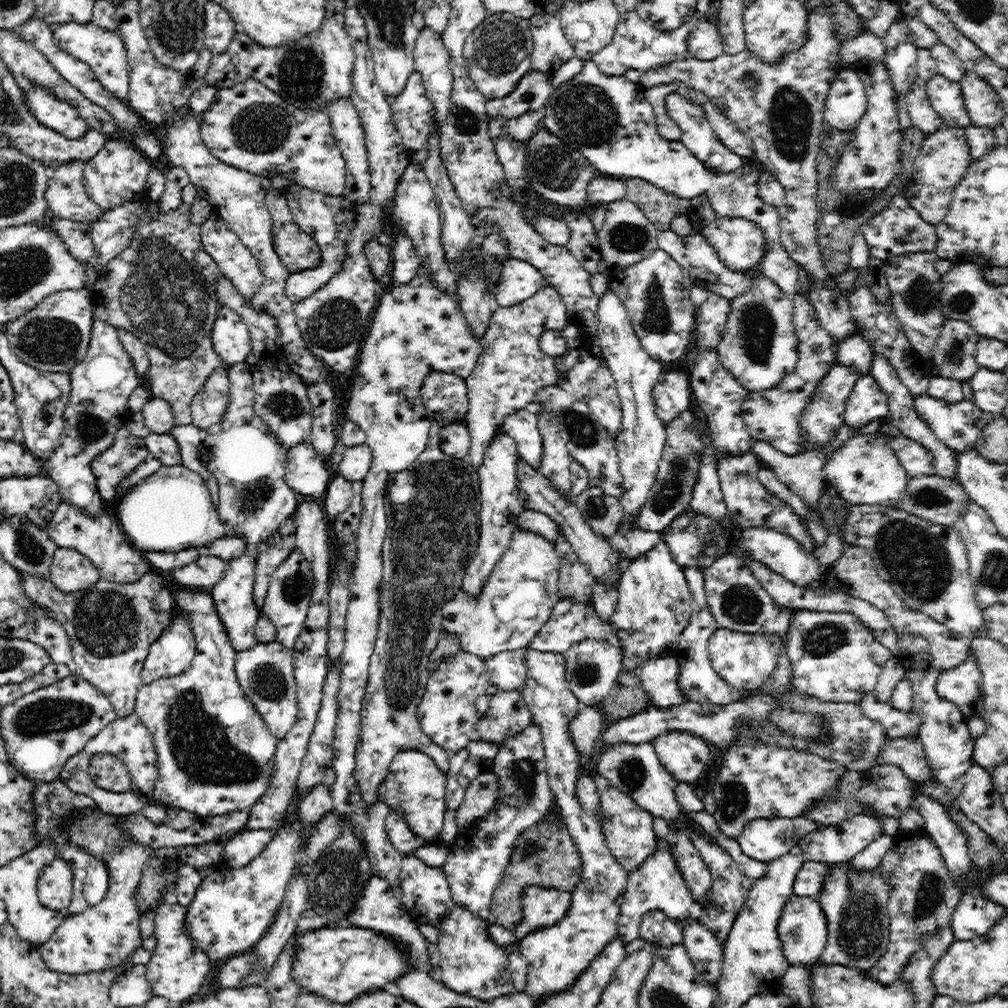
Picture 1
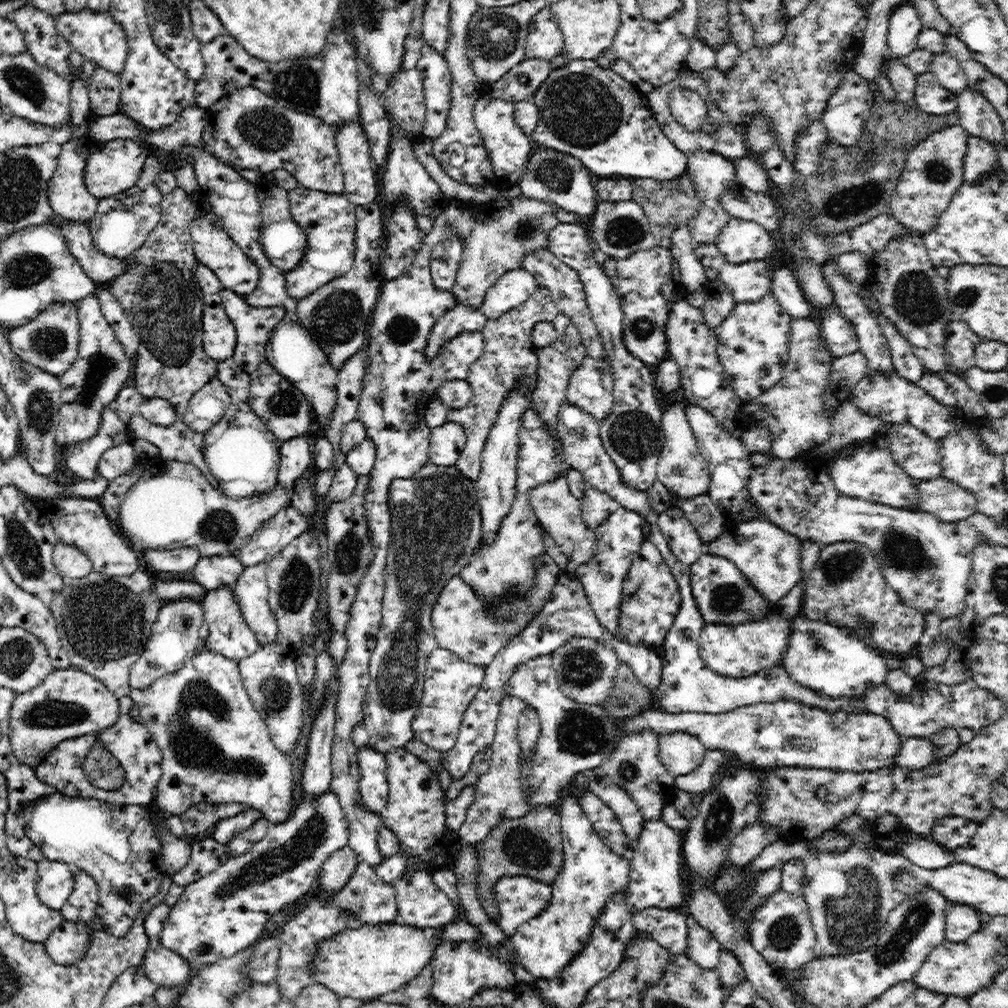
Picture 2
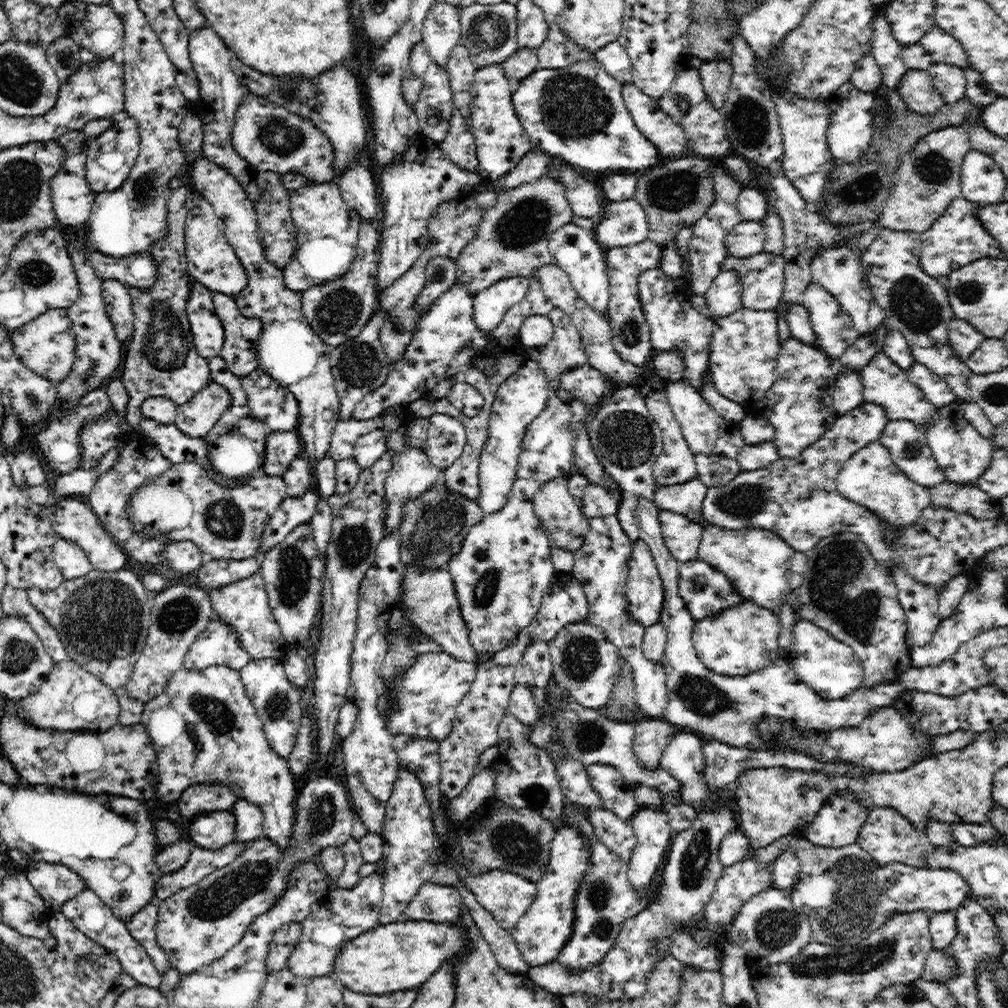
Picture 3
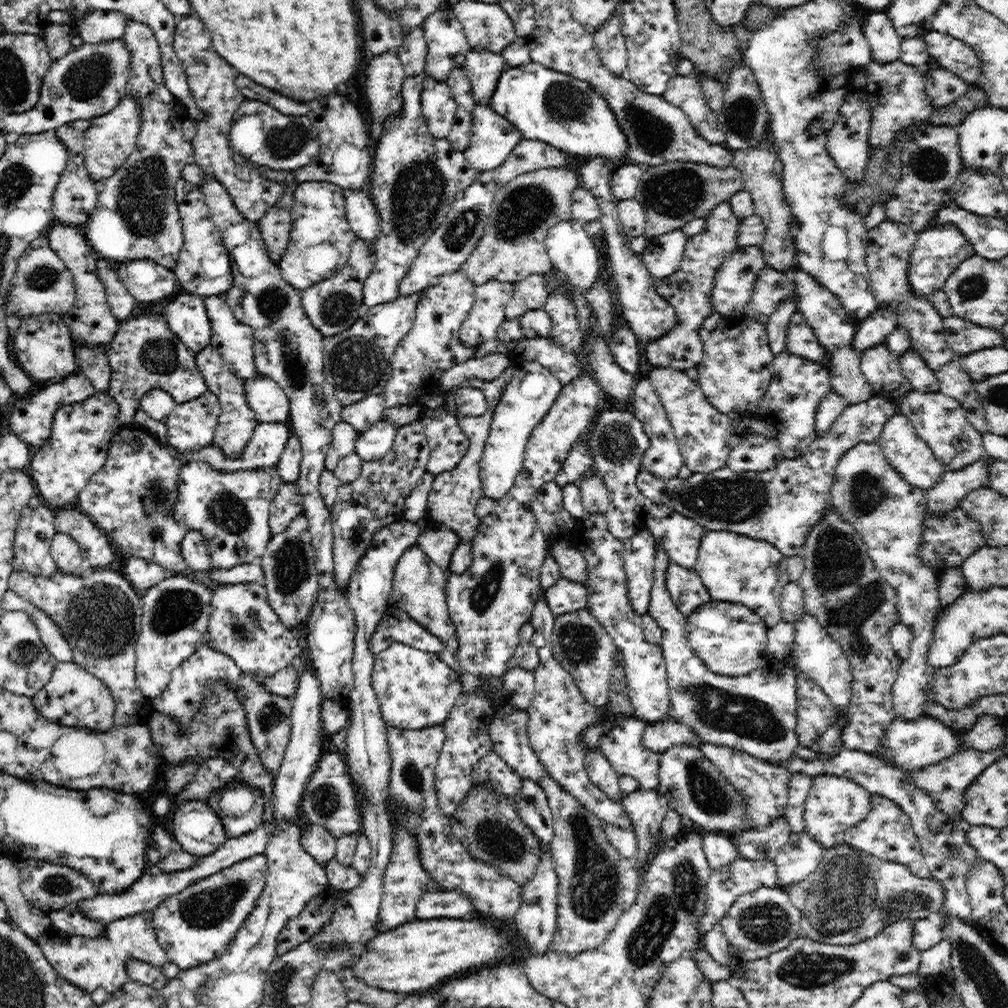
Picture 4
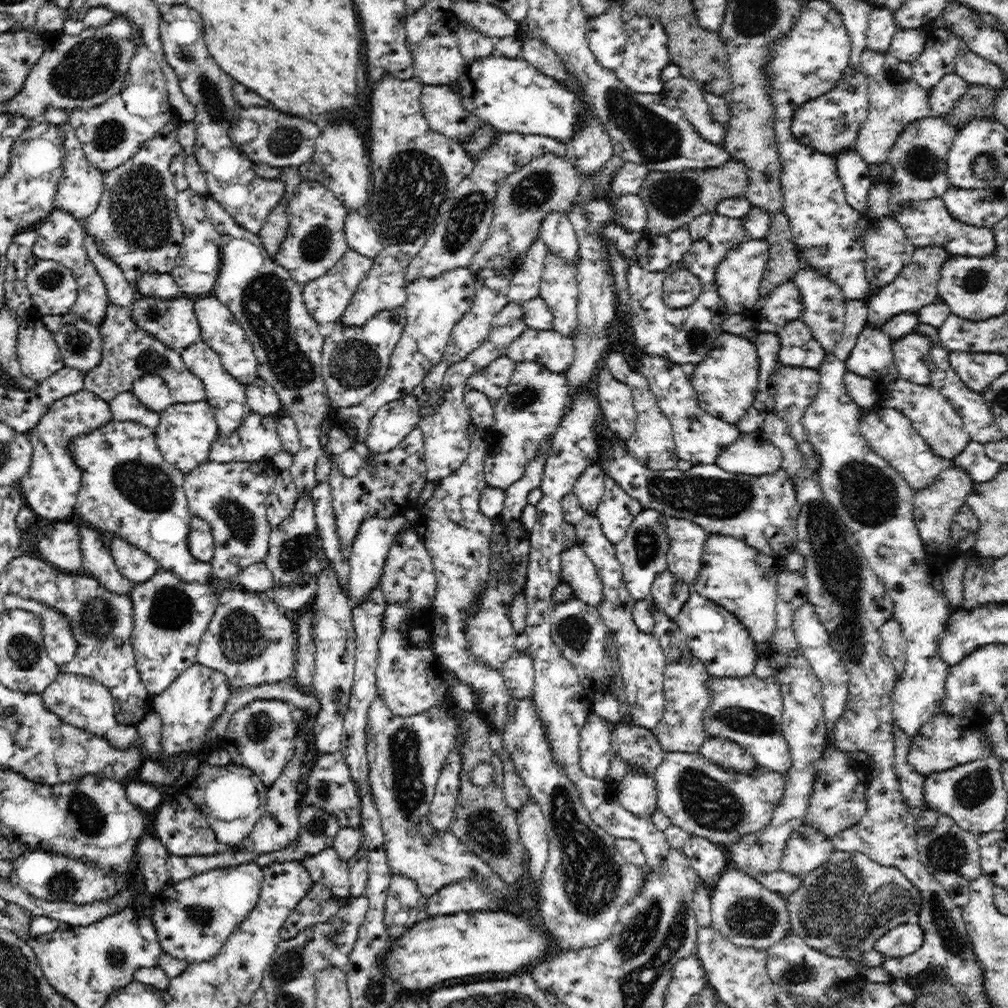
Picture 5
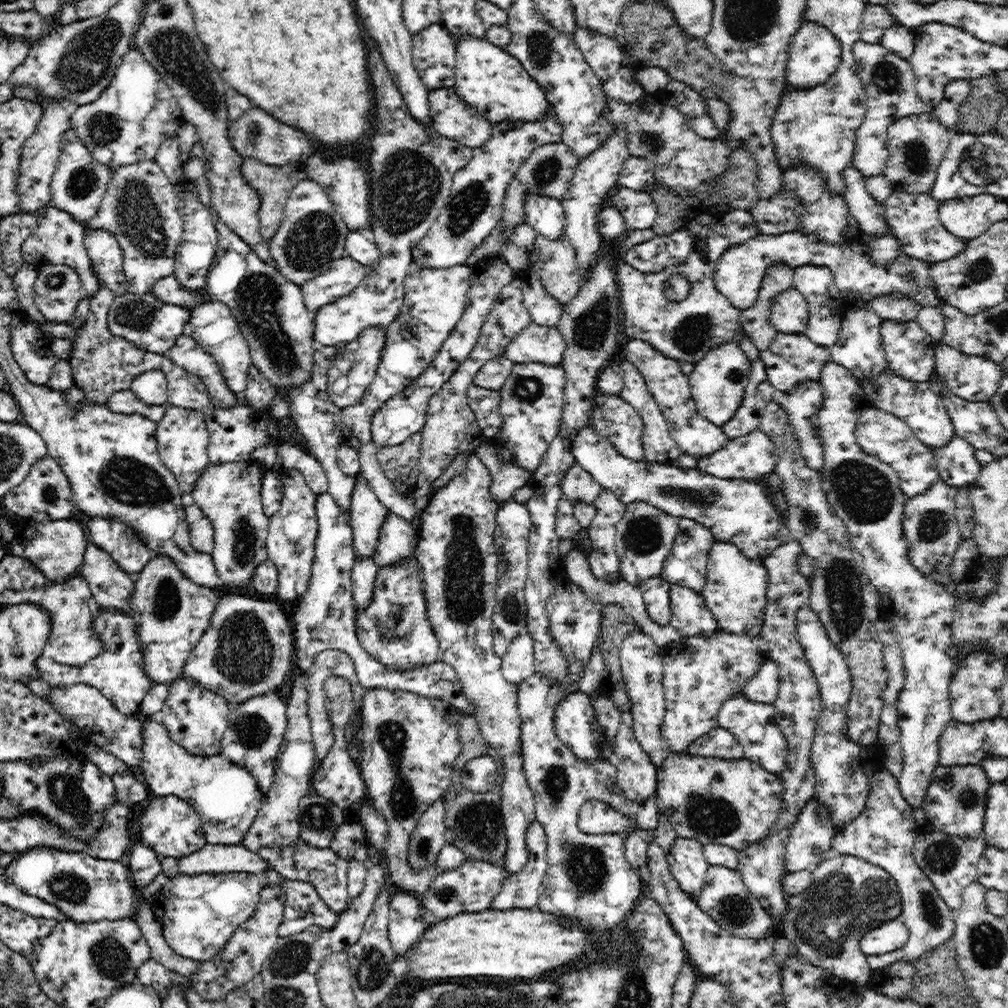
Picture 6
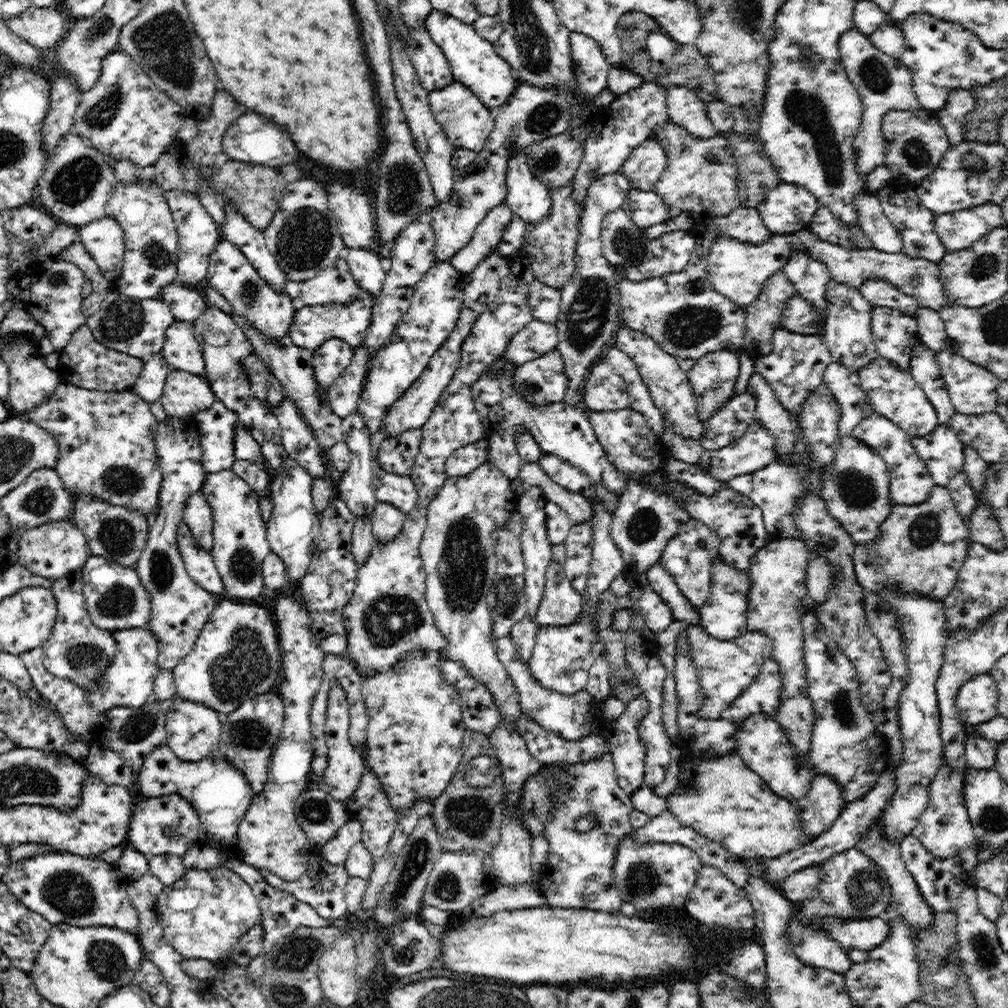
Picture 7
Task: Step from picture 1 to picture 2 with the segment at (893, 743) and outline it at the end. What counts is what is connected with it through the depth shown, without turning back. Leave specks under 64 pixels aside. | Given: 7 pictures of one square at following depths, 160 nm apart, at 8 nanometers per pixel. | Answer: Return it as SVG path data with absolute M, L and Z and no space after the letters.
M902 736L902 744L896 755L896 763L904 768L916 770L928 766L935 761L934 745L928 738L916 738L913 736Z

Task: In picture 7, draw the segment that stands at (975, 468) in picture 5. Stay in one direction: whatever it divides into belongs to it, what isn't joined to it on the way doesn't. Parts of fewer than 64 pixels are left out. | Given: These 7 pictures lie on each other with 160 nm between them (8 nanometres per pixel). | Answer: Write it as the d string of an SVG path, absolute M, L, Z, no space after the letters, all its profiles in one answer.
M938 425L928 436L912 437L912 447L926 462L937 486L947 487L950 480L964 470L965 446L950 426Z

